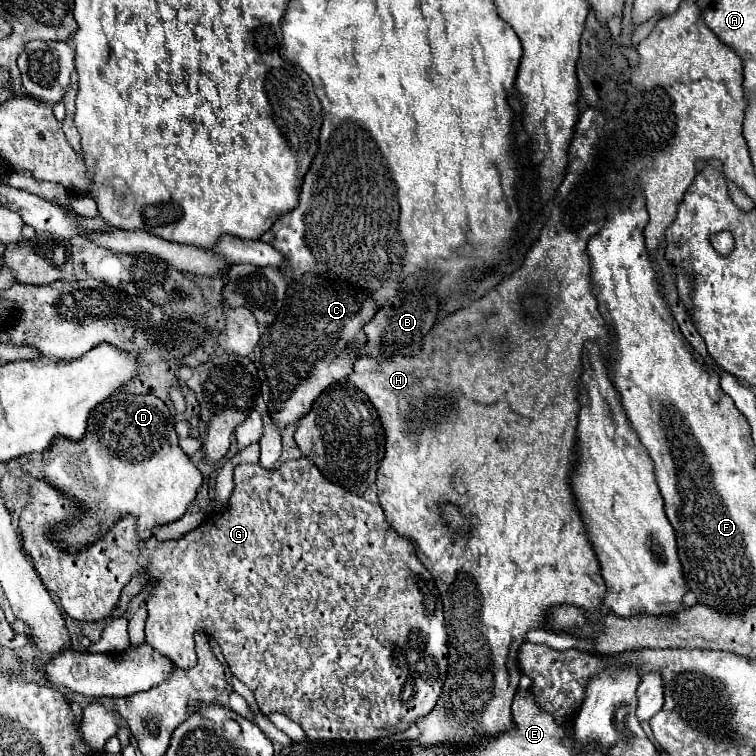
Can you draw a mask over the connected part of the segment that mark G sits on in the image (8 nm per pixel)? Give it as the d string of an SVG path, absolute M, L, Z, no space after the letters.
M306 458L290 460L280 464L276 470L264 470L258 464L240 464L234 470L234 492L228 502L228 508L220 514L210 516L202 526L188 532L180 540L166 540L160 542L158 538L140 540L138 536L138 520L132 514L122 516L104 536L100 536L96 542L80 548L78 552L66 552L58 540L52 538L52 532L62 524L72 524L78 518L82 518L82 506L58 492L54 486L50 486L46 480L34 480L28 490L28 502L20 514L20 530L22 530L22 542L24 550L30 554L34 568L46 586L50 594L54 594L60 602L60 608L66 616L78 620L78 622L98 622L102 618L108 618L110 612L116 608L116 602L120 598L120 590L134 578L134 576L148 576L148 594L146 594L146 644L150 644L154 650L160 650L166 658L170 658L178 668L188 670L194 666L194 634L200 630L202 634L216 640L220 646L226 664L230 666L232 674L244 682L256 696L258 708L262 714L280 712L286 714L290 720L302 726L306 736L310 740L376 740L382 736L392 736L396 732L404 732L408 726L412 726L418 718L432 712L436 702L440 700L440 690L444 686L444 678L448 674L448 634L444 624L444 608L442 598L436 590L434 578L424 568L424 564L418 560L414 552L414 544L398 536L396 530L388 524L384 512L380 506L370 504L368 500L346 492L344 488L328 482L320 470Z

